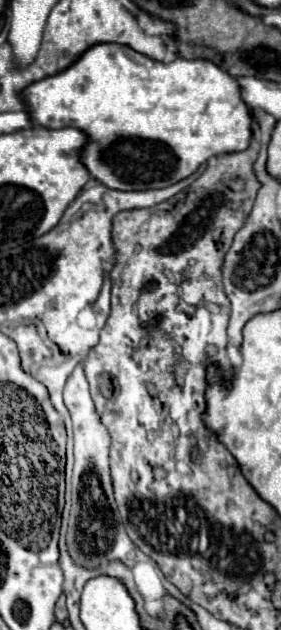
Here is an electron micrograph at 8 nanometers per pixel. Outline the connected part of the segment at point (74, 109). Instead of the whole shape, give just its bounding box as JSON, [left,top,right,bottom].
[23,45,253,191]

